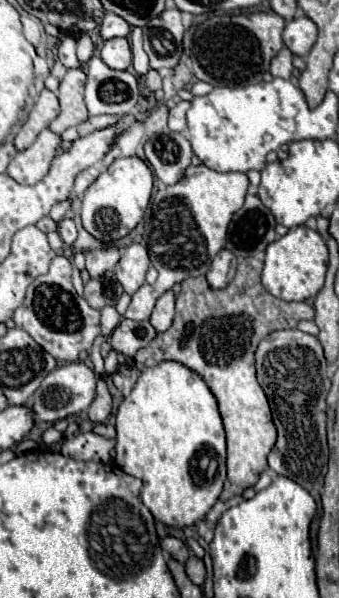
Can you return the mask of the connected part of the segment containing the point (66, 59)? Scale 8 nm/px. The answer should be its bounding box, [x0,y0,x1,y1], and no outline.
[58,37,80,69]

